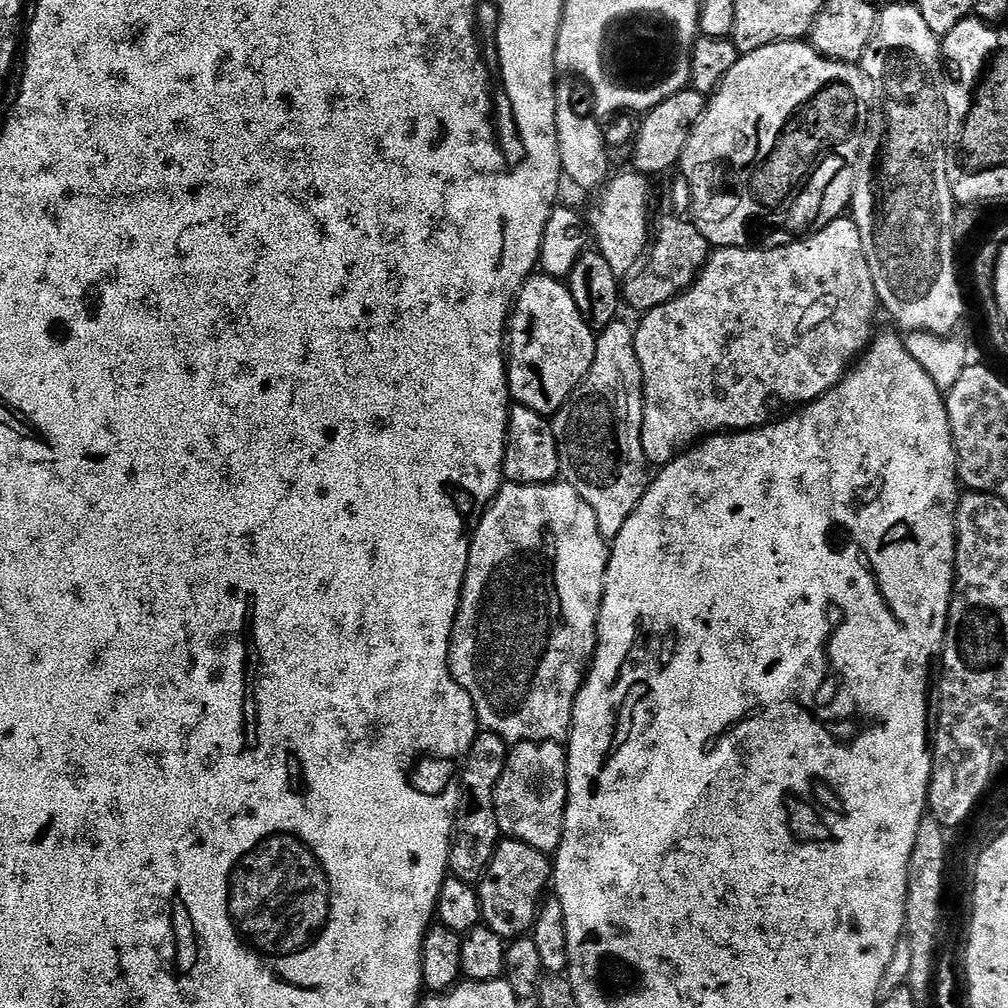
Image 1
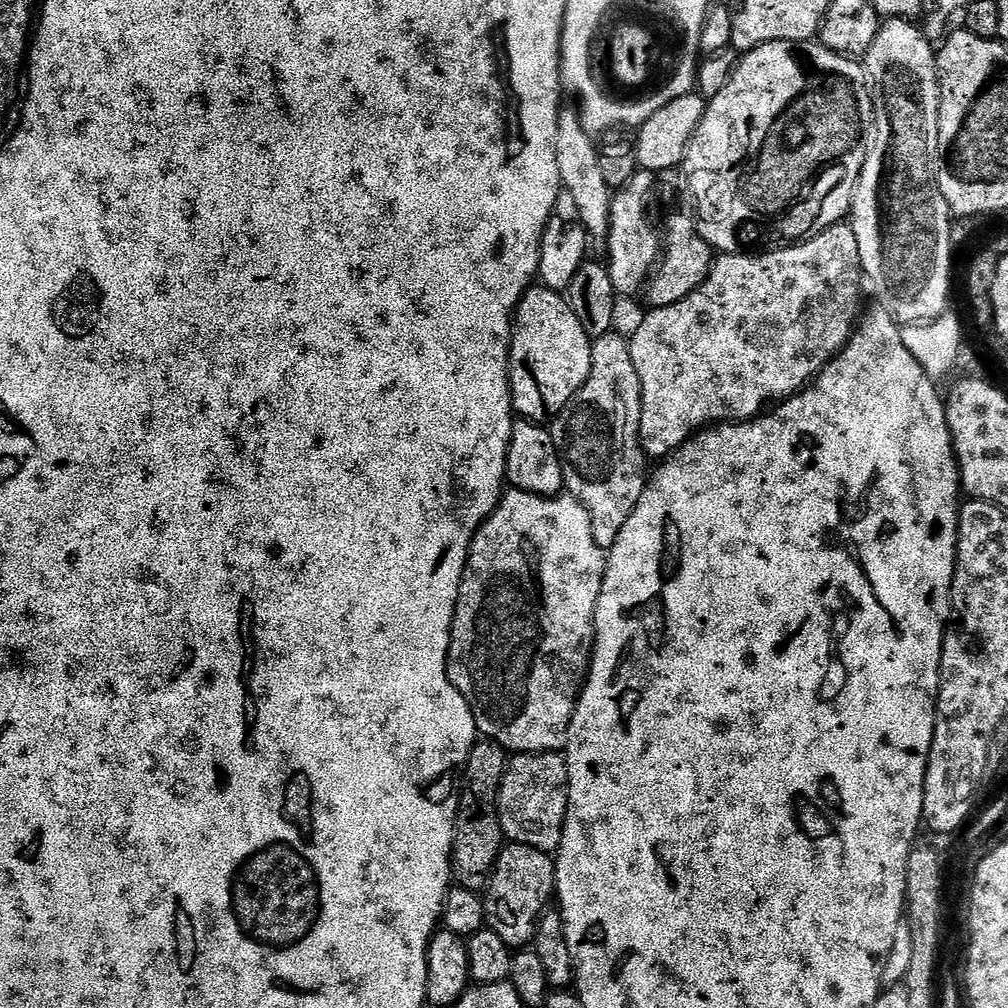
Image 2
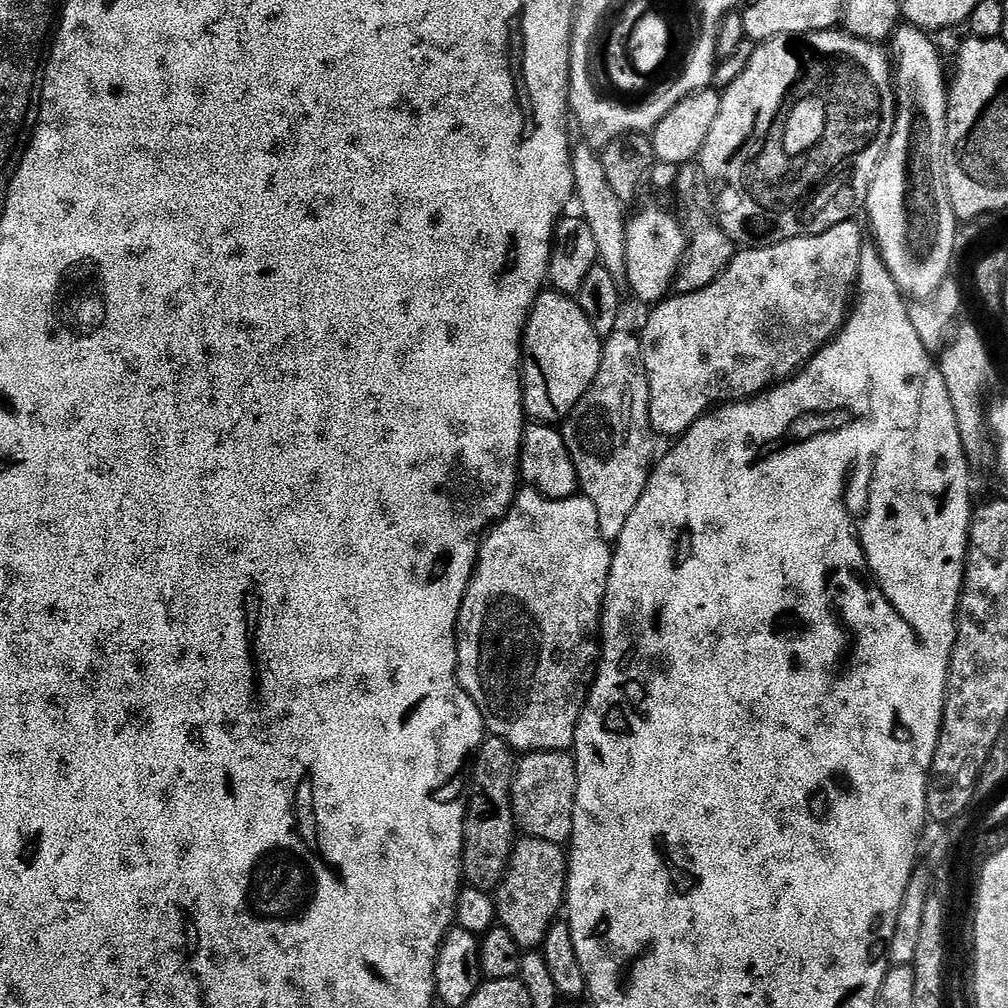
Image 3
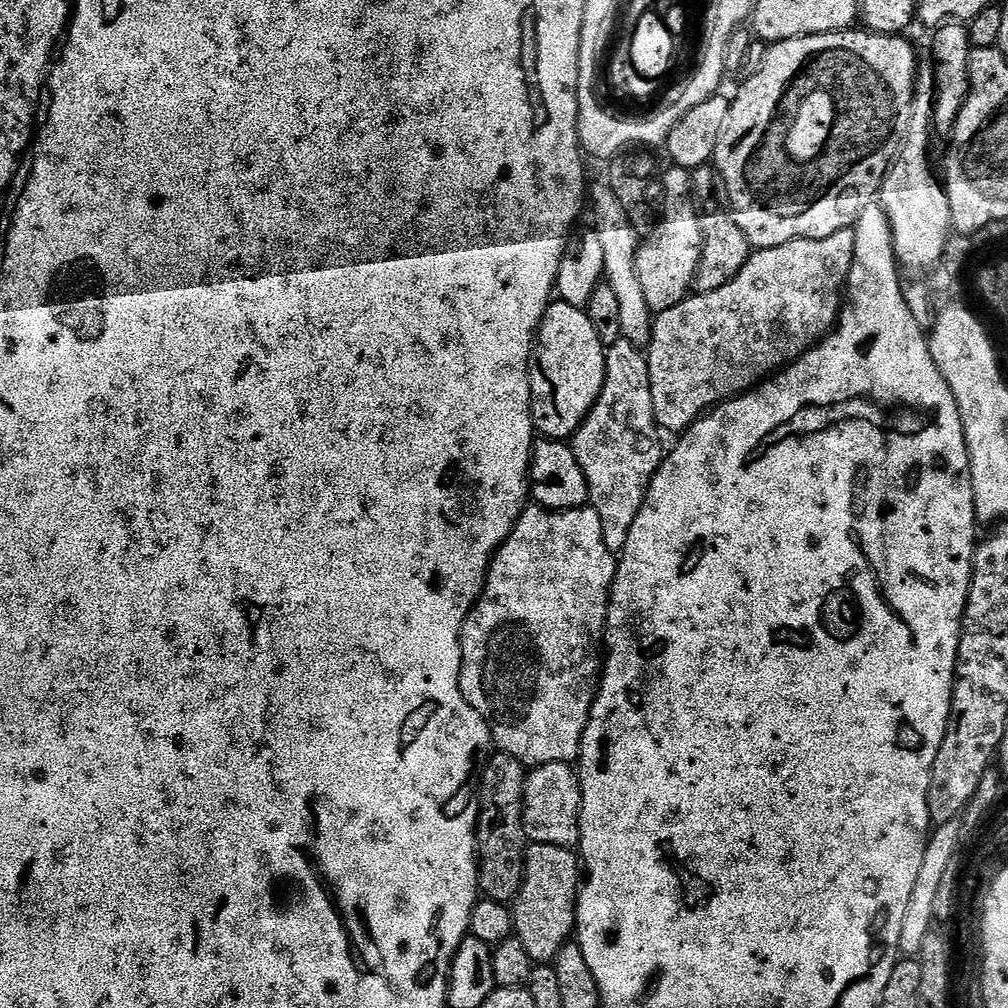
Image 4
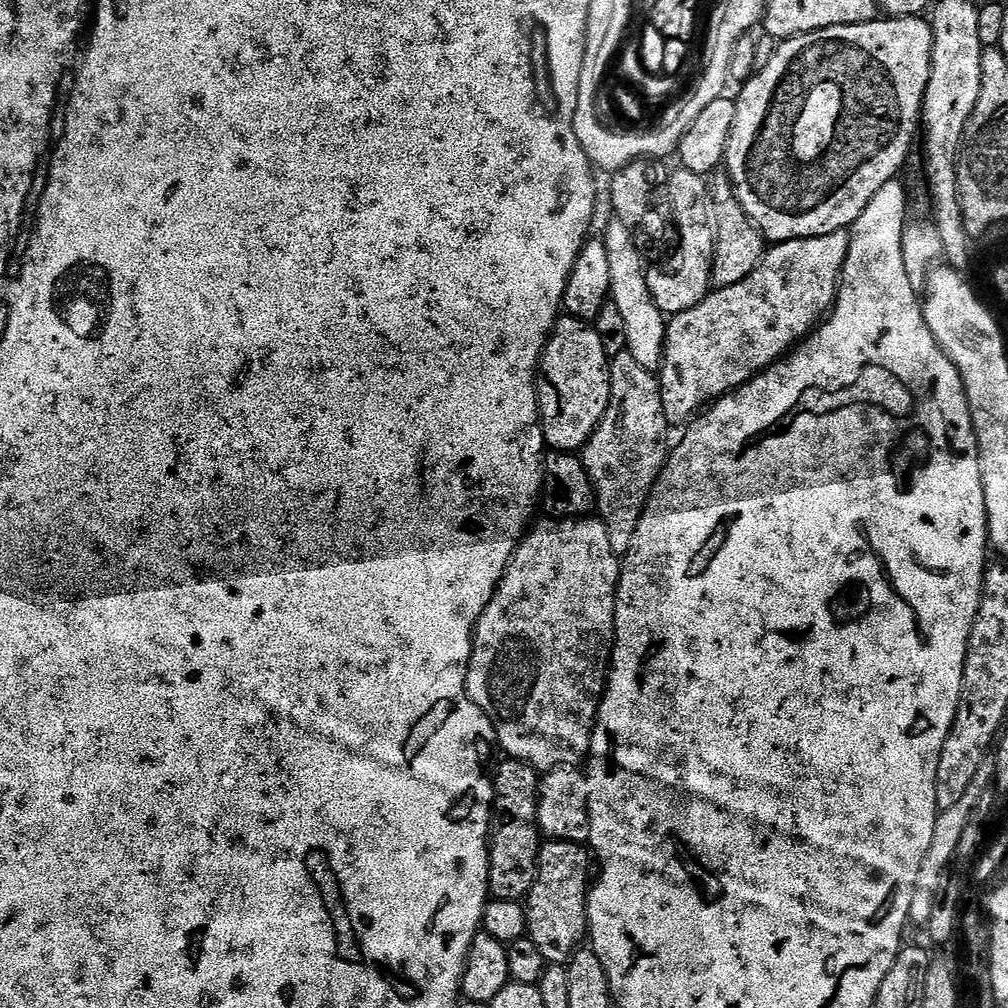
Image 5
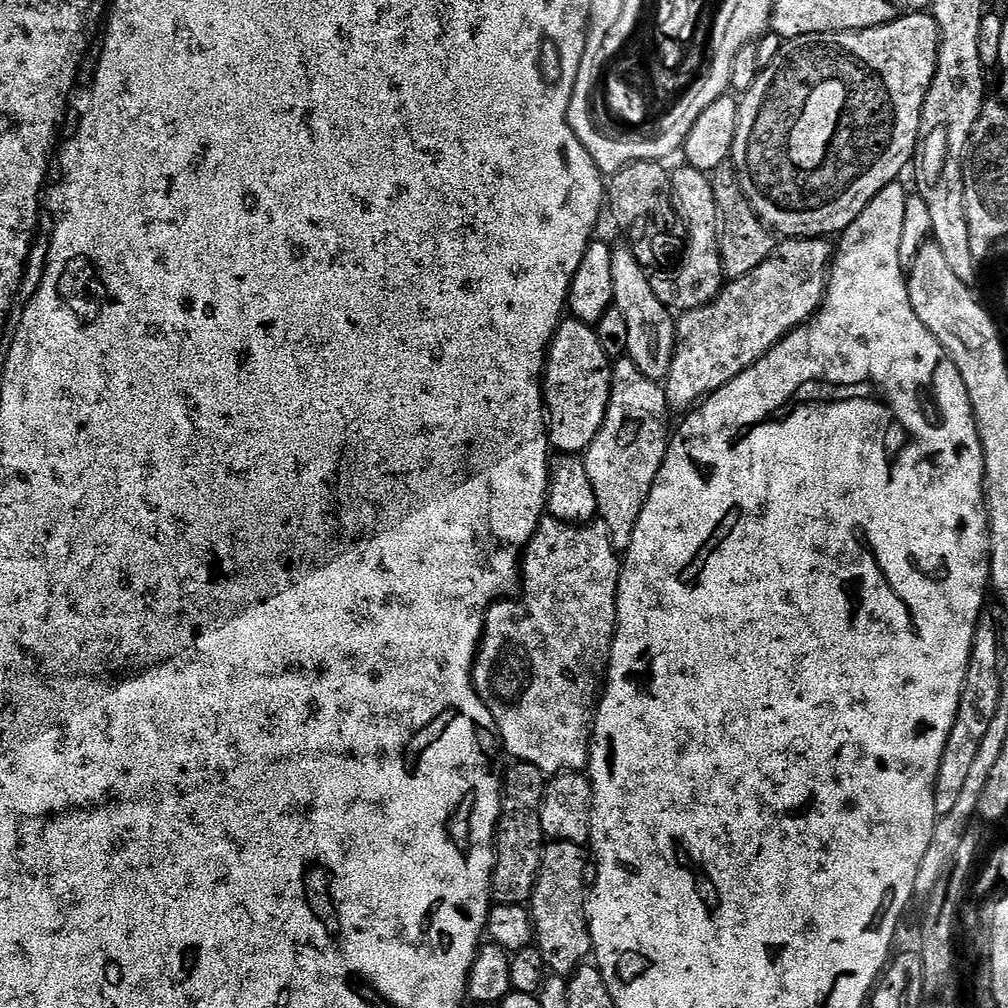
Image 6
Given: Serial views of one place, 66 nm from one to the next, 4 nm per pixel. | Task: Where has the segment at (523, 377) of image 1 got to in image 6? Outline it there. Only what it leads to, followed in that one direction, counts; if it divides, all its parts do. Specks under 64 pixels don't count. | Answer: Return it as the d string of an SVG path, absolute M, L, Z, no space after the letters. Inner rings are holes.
M568 318L557 328L542 373L548 442L557 453L583 454L594 442L610 402L612 365L598 342L595 327Z

